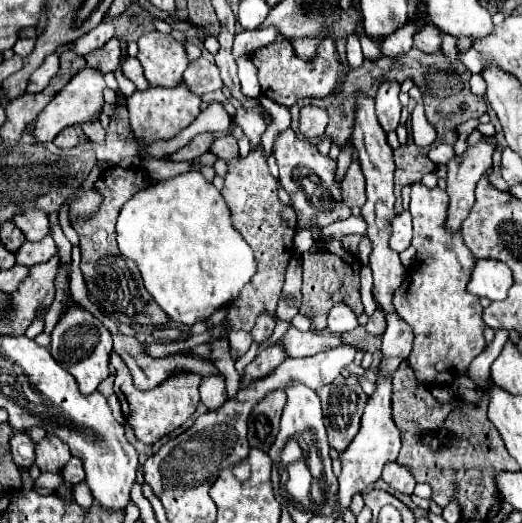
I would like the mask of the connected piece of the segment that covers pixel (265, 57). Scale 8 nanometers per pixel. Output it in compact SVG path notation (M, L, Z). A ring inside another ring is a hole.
M279 35L271 45L253 51L251 61L259 69L259 83L261 83L263 95L273 99L279 105L285 105L285 107L293 107L299 99L305 99L305 97L323 99L323 97L331 95L337 87L339 71L341 71L341 63L337 59L337 49L335 49L333 39L323 39L315 61L305 63L293 53L289 39Z

